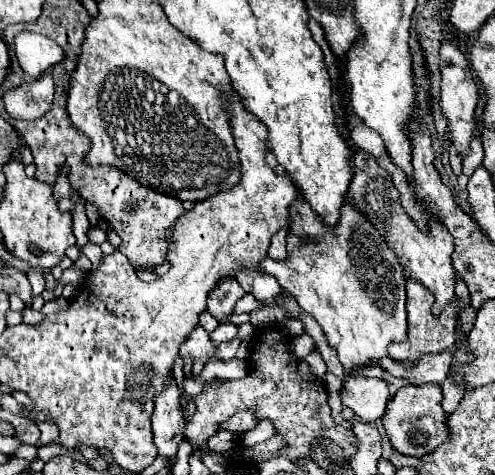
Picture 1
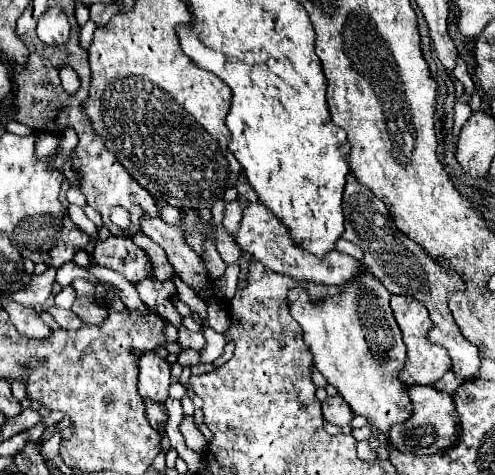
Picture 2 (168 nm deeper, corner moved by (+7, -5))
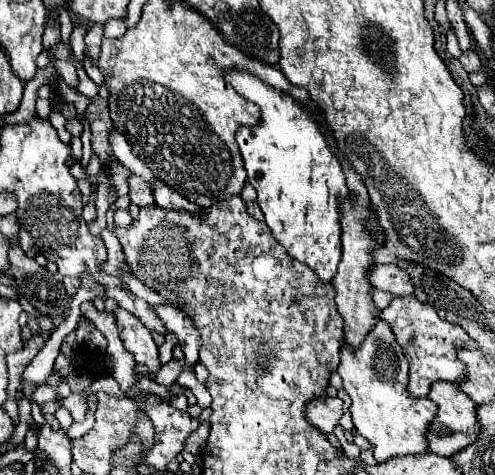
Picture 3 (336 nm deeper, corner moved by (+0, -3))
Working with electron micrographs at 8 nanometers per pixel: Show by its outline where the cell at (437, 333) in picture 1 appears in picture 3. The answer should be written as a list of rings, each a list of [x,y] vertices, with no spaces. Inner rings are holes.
[[[403,295],[395,297],[391,305],[381,311],[381,315],[389,319],[395,339],[403,347],[403,353],[409,361],[409,391],[415,397],[427,397],[427,391],[435,381],[455,383],[467,375],[465,365],[455,355],[455,347],[475,347],[475,343],[459,325],[441,319],[435,307],[417,301],[413,295]]]

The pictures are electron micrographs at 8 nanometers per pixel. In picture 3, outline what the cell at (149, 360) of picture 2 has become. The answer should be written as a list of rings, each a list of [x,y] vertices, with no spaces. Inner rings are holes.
[[[117,307],[113,313],[117,317],[117,325],[121,329],[121,341],[125,349],[135,357],[139,365],[147,367],[147,377],[155,381],[155,375],[163,363],[159,361],[159,349],[151,337],[151,331],[135,315],[131,315],[121,307]]]

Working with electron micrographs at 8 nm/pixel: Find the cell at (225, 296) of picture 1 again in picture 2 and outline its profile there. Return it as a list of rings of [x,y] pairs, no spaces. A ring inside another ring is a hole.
[[[144,217],[144,221],[140,221],[140,231],[166,251],[170,265],[186,285],[192,289],[202,287],[202,283],[208,279],[206,269],[200,257],[188,245],[186,235],[180,227],[170,225],[160,217]]]

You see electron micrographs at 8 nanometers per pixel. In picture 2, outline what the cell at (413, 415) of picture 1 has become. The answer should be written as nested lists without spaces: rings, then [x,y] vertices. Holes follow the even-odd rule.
[[[414,385],[408,387],[408,395],[414,403],[414,413],[408,421],[398,423],[390,429],[390,443],[402,451],[412,455],[434,455],[438,451],[444,451],[456,443],[458,437],[458,417],[454,409],[454,399],[448,393],[442,393],[434,389],[432,385]]]

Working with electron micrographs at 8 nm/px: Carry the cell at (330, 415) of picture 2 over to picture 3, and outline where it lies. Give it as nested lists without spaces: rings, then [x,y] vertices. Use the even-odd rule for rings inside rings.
[[[319,397],[307,405],[307,419],[323,433],[331,433],[343,417],[343,401],[339,397]]]

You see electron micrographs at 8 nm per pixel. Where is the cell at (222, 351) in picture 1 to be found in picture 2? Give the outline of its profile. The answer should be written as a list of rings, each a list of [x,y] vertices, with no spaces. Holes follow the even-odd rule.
[[[182,349],[180,353],[178,353],[178,361],[176,363],[180,363],[182,367],[190,367],[190,365],[198,365],[200,363],[200,357],[198,357],[198,351],[194,351],[194,349]]]

